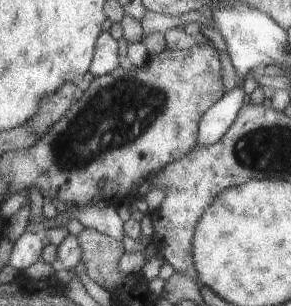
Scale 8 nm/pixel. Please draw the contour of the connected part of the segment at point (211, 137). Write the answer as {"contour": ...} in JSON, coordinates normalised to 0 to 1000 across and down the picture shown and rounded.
{"contour":[[[821,275],[818,288],[773,304],[687,379],[670,467],[680,484],[715,480],[742,467],[790,415],[801,389],[811,389],[835,346],[832,330],[838,330],[828,278]]]}

